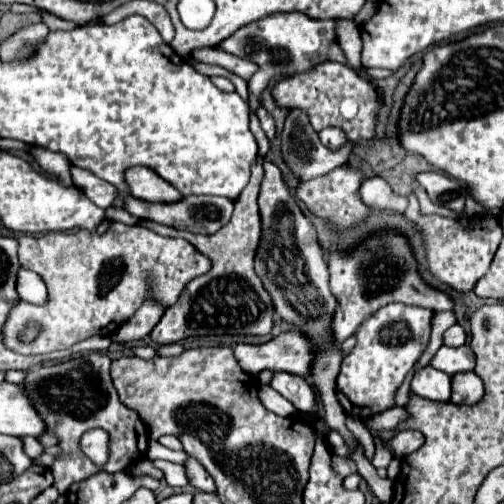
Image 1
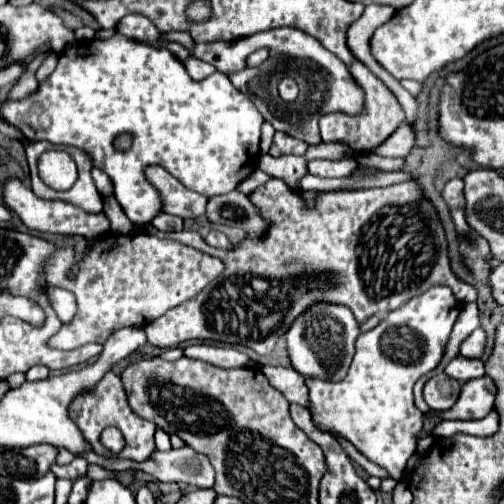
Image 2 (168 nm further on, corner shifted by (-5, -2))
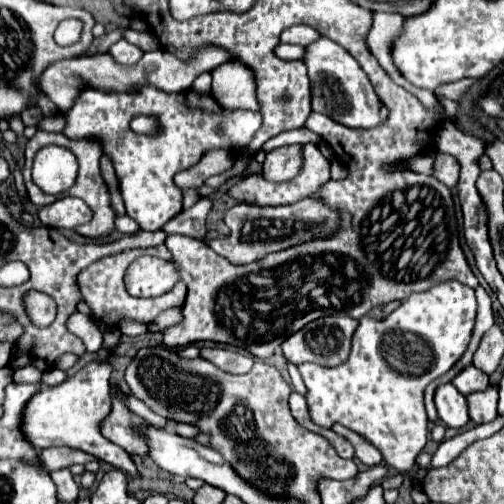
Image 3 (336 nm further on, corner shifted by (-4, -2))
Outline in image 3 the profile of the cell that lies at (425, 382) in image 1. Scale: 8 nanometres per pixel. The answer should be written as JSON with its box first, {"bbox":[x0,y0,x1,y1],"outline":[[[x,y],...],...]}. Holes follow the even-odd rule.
{"bbox":[434,382,470,428],"outline":[[[452,382],[438,386],[434,394],[434,404],[438,410],[438,418],[450,426],[450,428],[460,428],[466,426],[470,416],[468,416],[468,406],[466,398],[452,386]]]}

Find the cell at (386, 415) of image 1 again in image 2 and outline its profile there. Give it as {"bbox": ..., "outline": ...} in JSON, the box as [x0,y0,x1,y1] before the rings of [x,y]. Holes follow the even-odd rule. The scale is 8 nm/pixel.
{"bbox":[429,376,497,420],"outline":[[[483,376],[463,384],[461,396],[451,410],[429,412],[429,414],[439,414],[445,420],[481,420],[493,410],[495,394],[497,394],[497,386],[493,378]]]}

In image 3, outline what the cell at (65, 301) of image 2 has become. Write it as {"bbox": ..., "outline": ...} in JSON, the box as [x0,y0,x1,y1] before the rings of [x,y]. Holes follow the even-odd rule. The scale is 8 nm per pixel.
{"bbox":[66,312,102,352],"outline":[[[74,312],[68,318],[66,326],[72,334],[76,334],[84,342],[88,352],[98,352],[102,348],[102,332],[98,330],[98,326],[88,316],[84,316],[80,312]]]}

